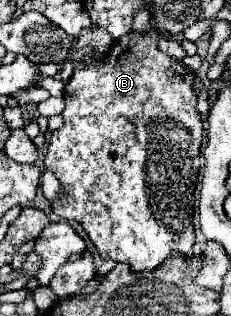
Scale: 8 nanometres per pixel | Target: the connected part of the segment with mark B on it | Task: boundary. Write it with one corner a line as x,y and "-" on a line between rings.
150,29
146,33
138,33
132,31
122,39
116,39
112,43
112,47
108,49
106,55
102,55
100,59
94,59
92,63
74,63
74,75
70,79
70,83
66,83
64,89
64,99
66,99
66,109
62,113
64,117
64,127
54,131
50,137
50,145
48,145
48,153
44,159
46,169
50,169
62,189
64,189
64,197
52,201
52,211
58,217
64,219
76,219
78,223
82,223
82,227
86,229
86,233
90,235
90,239
94,241
98,253
104,259
114,259
120,263
128,263
132,267
132,271
154,271
156,267
162,265
162,261
172,253
172,251
180,251
186,257
192,257
192,245
194,245
194,225
192,225
192,205
194,205
194,187
196,187
196,179
198,179
198,155
200,155
200,143
204,137
204,127
202,125
178,125
178,79
170,81
168,85
162,87
162,73
178,73
178,61
176,59
162,59
162,51
158,49
158,39
162,37
162,33
158,33
156,29

